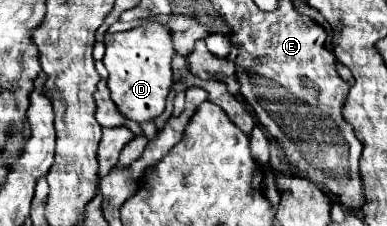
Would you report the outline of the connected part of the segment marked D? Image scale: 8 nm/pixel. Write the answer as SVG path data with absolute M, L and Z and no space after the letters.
M147 23L131 31L107 33L105 47L103 63L109 71L107 87L121 115L135 123L157 119L165 111L165 99L171 87L171 59L175 51L169 29L161 23Z

